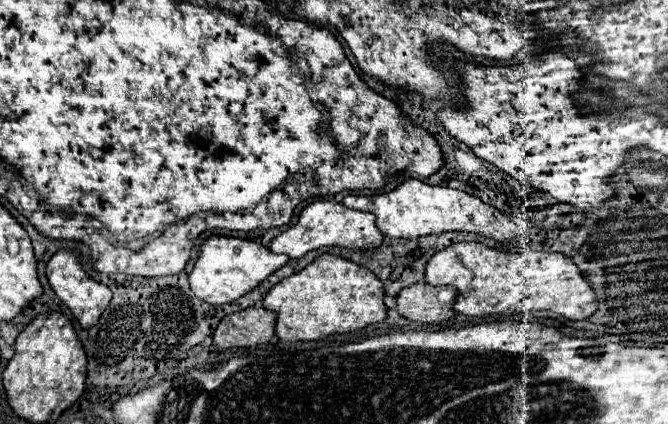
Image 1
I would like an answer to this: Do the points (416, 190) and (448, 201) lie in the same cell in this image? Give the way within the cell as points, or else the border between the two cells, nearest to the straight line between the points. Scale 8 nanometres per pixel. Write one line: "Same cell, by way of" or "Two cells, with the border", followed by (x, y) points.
Same cell, by way of (440, 202)

